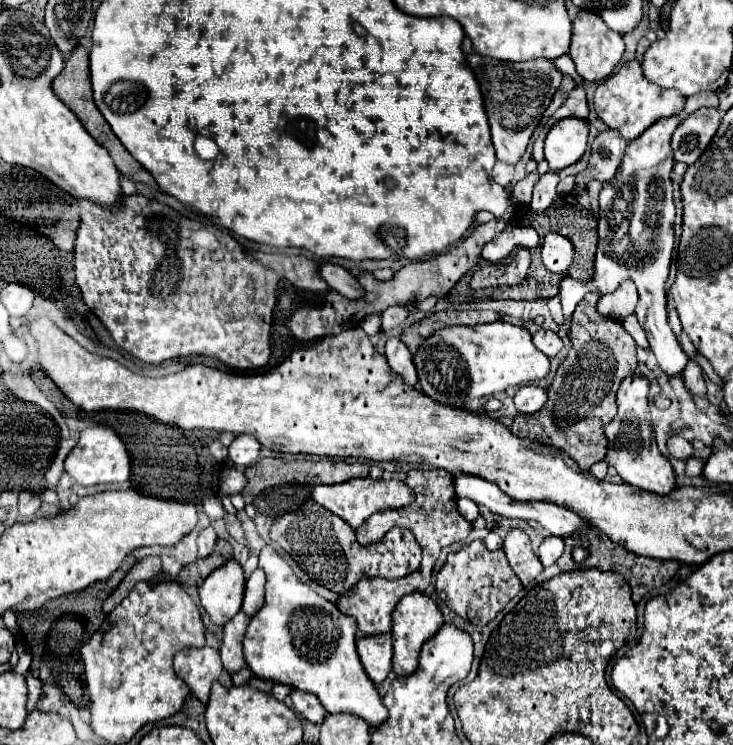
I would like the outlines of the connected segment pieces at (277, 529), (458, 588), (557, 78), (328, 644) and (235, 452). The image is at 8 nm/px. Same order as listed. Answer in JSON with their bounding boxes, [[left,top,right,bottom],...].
[[269,484,421,594],[435,540,523,624],[465,54,563,164],[243,546,387,726],[229,434,261,468]]

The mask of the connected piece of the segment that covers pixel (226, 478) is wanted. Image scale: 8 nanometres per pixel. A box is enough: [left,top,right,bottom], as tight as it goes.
[221,468,247,496]

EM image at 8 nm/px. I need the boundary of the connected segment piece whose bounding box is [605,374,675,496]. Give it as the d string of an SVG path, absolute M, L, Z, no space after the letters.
M633 374L627 376L617 392L617 406L619 414L605 426L605 434L609 438L609 452L605 456L607 464L617 470L617 474L623 478L623 482L637 486L645 492L653 494L669 494L675 490L675 472L671 462L659 452L655 438L653 438L653 428L649 422L649 378L643 374Z

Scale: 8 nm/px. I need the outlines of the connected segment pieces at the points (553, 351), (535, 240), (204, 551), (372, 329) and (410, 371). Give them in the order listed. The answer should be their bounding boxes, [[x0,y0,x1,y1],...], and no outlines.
[[533,328,563,358],[483,228,539,262],[197,526,217,558],[361,313,381,336],[385,338,419,390]]

